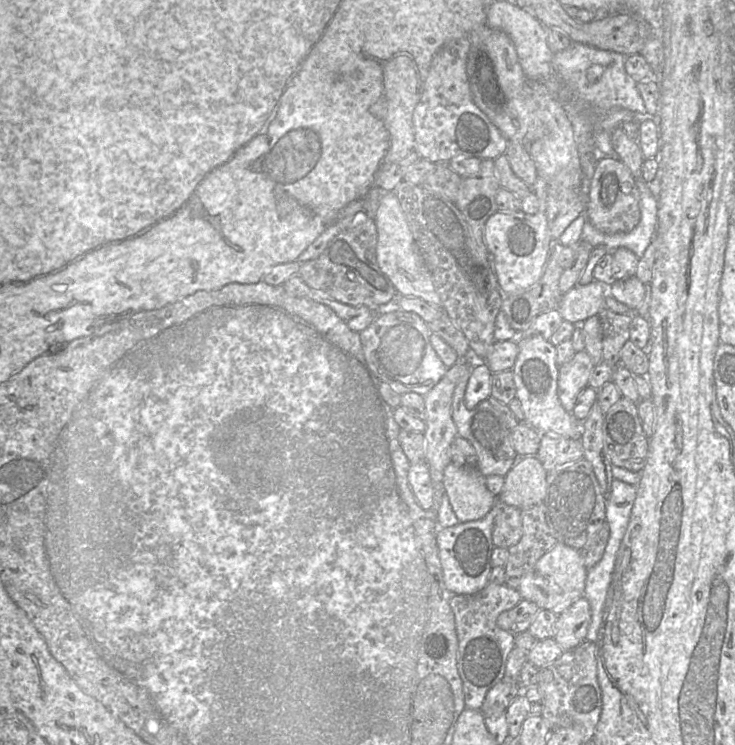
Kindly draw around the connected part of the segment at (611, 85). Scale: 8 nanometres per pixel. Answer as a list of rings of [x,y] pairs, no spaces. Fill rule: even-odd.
[[[573,42],[552,59],[553,73],[572,97],[573,109],[583,115],[593,128],[592,139],[600,156],[617,157],[612,146],[612,131],[596,129],[601,116],[613,109],[627,109],[637,115],[648,114],[637,89],[637,82],[625,70],[625,60],[624,54]]]

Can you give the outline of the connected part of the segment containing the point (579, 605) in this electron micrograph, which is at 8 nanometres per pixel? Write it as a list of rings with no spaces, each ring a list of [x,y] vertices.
[[[584,597],[579,598],[558,615],[553,639],[564,651],[573,649],[586,641],[590,621],[590,604]]]

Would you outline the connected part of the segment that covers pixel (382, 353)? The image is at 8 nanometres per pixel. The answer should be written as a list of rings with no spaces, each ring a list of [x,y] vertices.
[[[399,309],[377,314],[372,323],[360,332],[364,366],[372,380],[389,384],[399,394],[427,394],[448,370],[432,347],[430,335],[428,324],[413,312]]]

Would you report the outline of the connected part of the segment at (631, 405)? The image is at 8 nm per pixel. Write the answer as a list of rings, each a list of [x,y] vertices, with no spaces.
[[[621,398],[604,415],[603,453],[614,467],[640,473],[647,461],[649,438],[638,415],[638,403]]]

